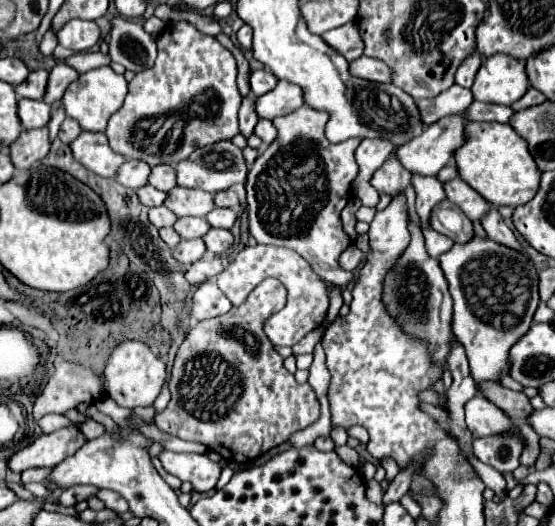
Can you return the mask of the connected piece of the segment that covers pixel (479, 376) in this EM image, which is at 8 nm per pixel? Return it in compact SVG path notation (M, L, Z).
M474 237L468 245L454 245L450 251L440 255L440 267L446 275L446 281L450 285L450 295L454 299L454 315L452 315L452 331L458 337L458 341L466 349L466 357L470 363L470 373L472 379L476 381L476 387L484 381L500 381L502 375L508 375L508 353L512 345L528 333L532 327L532 317L538 307L538 275L534 267L530 265L528 257L512 251L504 245L498 245L490 239L480 239Z

